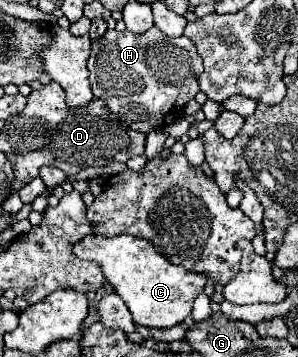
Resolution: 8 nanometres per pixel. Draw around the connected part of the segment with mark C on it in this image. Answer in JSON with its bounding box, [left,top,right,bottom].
[74,233,206,329]

